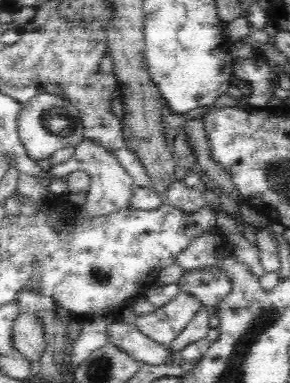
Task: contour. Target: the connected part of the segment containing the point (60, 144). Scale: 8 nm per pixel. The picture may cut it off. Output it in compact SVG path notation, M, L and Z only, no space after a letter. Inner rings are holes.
M39 93L23 105L17 120L17 129L27 155L35 161L49 159L55 151L76 146L84 140L81 113L69 101L52 93Z

